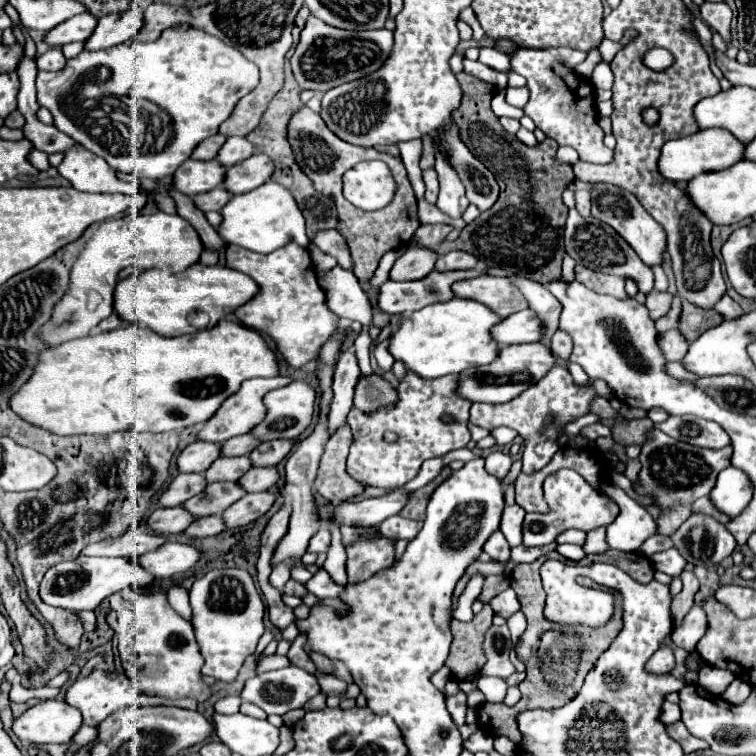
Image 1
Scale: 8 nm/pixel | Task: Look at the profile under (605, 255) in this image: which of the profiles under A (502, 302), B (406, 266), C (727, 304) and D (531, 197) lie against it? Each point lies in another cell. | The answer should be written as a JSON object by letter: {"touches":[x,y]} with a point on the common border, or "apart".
{"A":"apart","B":"apart","C":"apart","D":{"touches":[564,230]}}

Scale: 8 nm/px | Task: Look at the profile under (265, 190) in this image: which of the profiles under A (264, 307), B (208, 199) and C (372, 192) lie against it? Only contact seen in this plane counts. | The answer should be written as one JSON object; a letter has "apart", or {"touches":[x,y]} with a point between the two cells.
{"A":{"touches":[268,252]},"B":{"touches":[227,203]},"C":"apart"}

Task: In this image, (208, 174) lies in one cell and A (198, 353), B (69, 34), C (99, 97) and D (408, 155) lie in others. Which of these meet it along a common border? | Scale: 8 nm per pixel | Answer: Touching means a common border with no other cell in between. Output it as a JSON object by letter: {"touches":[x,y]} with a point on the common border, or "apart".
{"A":"apart","B":"apart","C":{"touches":[179,166]},"D":"apart"}

